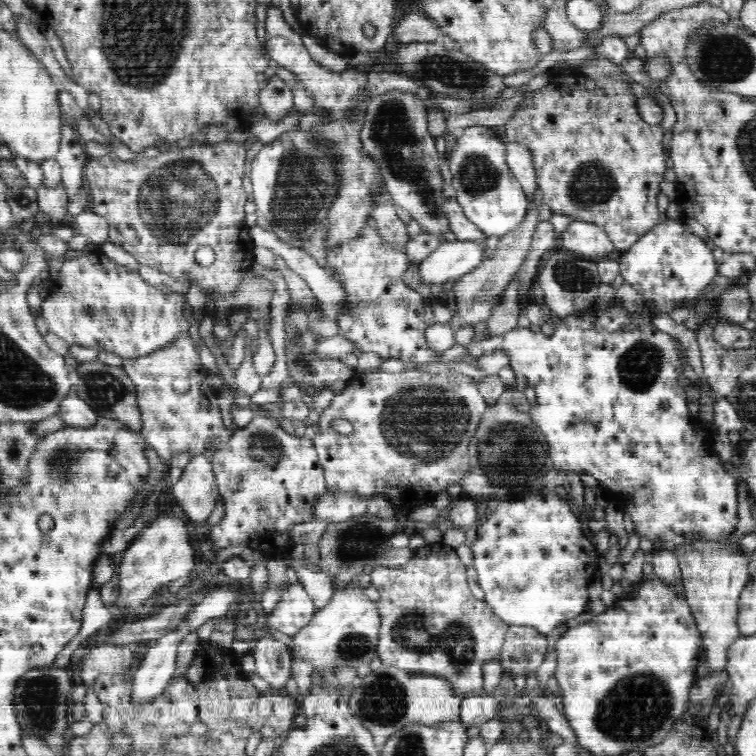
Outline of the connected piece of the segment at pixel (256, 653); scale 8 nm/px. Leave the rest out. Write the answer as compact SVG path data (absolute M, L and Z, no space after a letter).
M272 635L262 636L252 648L253 667L275 692L285 690L286 681L292 678L293 658L289 648Z

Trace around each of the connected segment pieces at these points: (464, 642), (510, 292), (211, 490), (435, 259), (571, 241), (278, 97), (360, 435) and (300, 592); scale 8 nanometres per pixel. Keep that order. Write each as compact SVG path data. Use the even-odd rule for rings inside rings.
M442 541L433 544L427 543L418 548L412 558L404 565L390 568L378 564L370 572L370 576L371 585L377 588L380 593L380 600L377 602L377 607L381 617L381 628L376 650L377 657L382 660L382 665L395 667L412 674L428 674L433 677L442 677L444 681L448 681L448 684L452 685L452 689L456 689L456 696L461 699L471 696L472 693L482 693L484 677L484 673L482 673L483 666L490 662L490 660L494 661L498 659L498 654L500 654L501 648L505 642L505 635L507 634L509 626L502 622L500 617L494 614L490 606L485 602L485 599L478 600L472 596L467 581L467 567L460 561L456 550L444 544Z
M518 274L508 283L507 289L501 294L501 301L491 310L487 320L487 332L491 336L500 336L518 327L520 318L520 283Z
M194 455L183 468L172 492L178 507L195 524L205 526L220 496L212 463L204 455Z
M488 238L486 241L443 240L428 258L419 263L421 279L435 291L442 290L445 285L450 286L456 277L481 266L486 259L486 250L494 250L497 240L498 238Z
M580 219L570 222L561 234L561 240L561 249L573 251L588 260L600 260L605 256L619 254L603 228Z
M278 75L268 78L263 89L260 89L260 106L264 117L280 121L292 110L293 94L290 86L286 85Z
M376 370L376 372L359 372L357 376L354 376L350 380L341 393L332 400L330 407L320 413L318 422L319 433L311 434L312 442L314 442L319 457L320 466L323 466L328 491L332 491L333 493L353 492L366 498L373 495L382 495L388 502L391 502L395 506L397 511L405 508L409 512L410 510L414 510L414 508L424 506L424 504L431 504L431 502L434 502L433 495L437 492L446 491L446 488L452 484L459 485L460 480L468 474L468 470L470 470L469 444L482 420L484 411L489 407L480 395L477 382L472 378L453 371L447 374L431 374L421 370L404 370L392 374L388 371L380 372ZM336 418L348 420L353 426L353 433L344 435L335 432L332 427L332 420L336 420Z
M291 581L276 609L268 615L268 621L270 627L292 639L312 621L315 612L316 607L304 585L298 581Z

